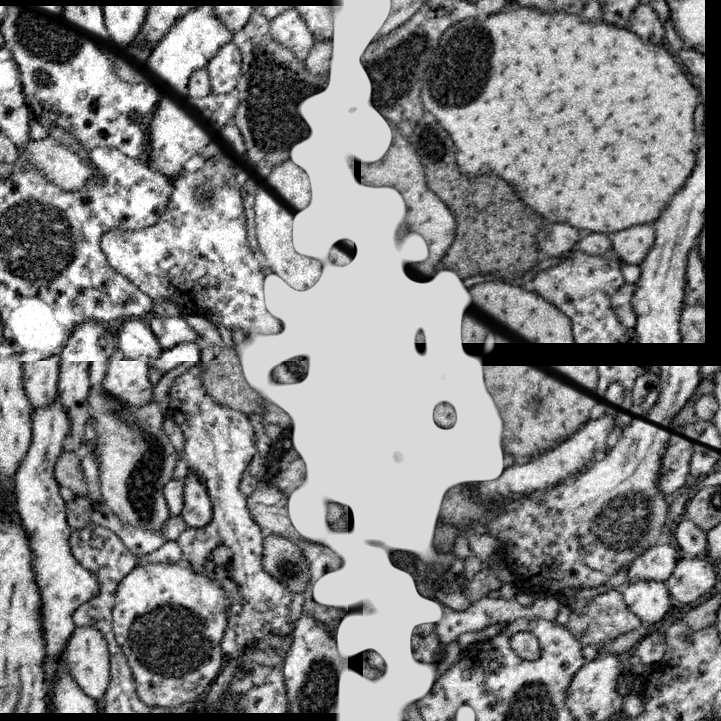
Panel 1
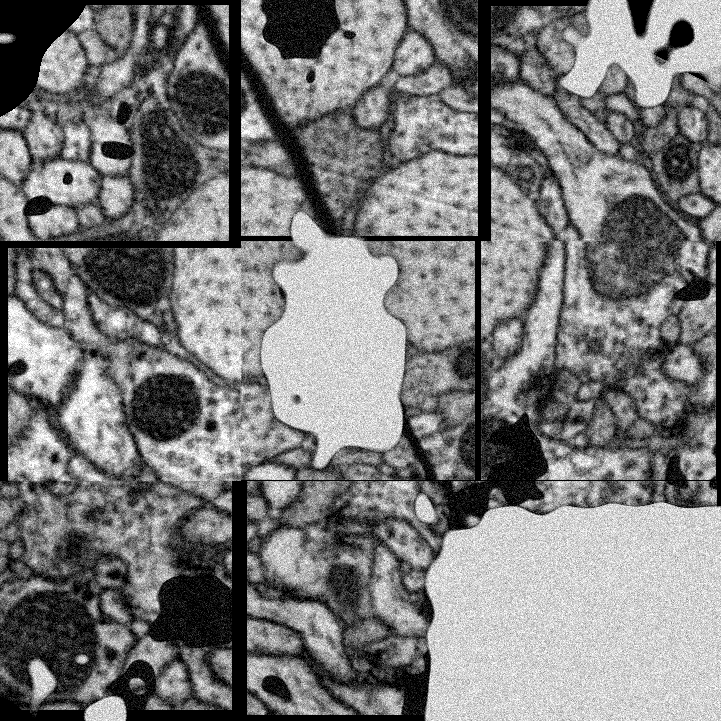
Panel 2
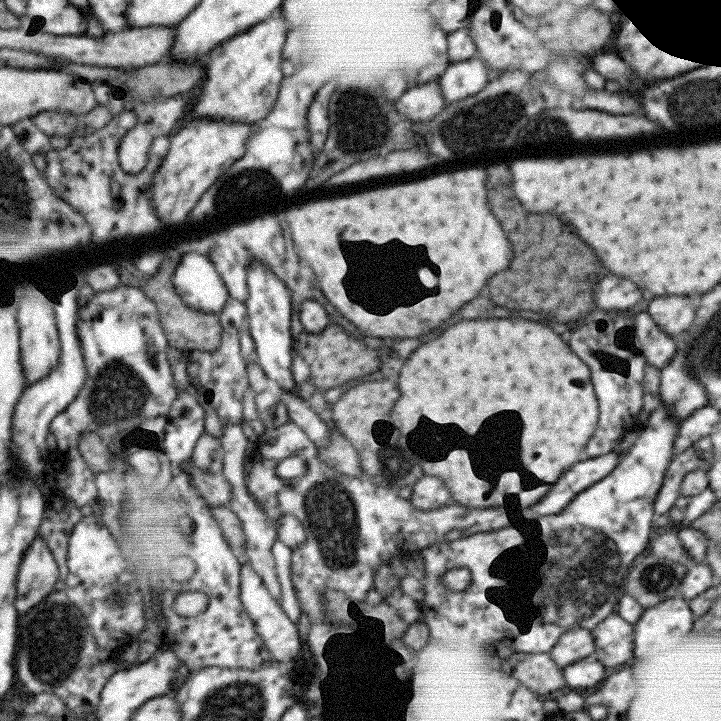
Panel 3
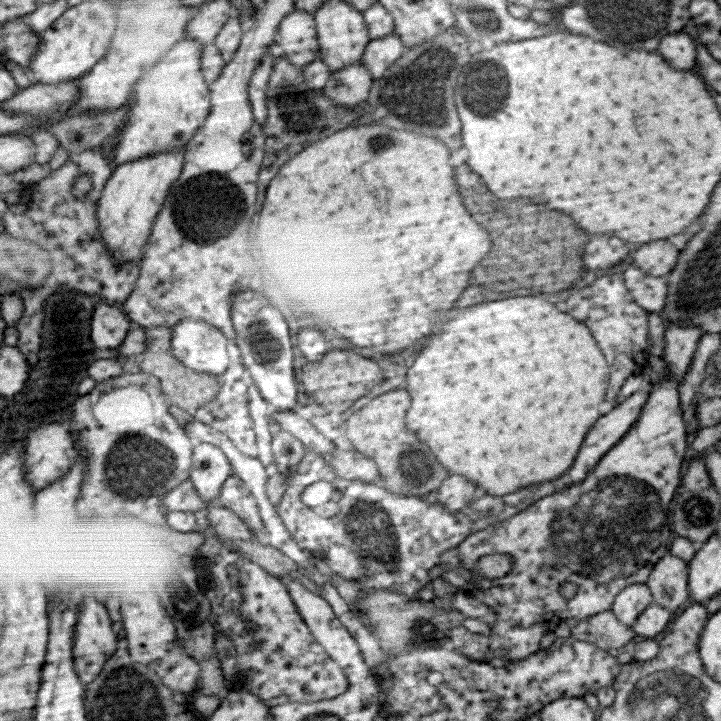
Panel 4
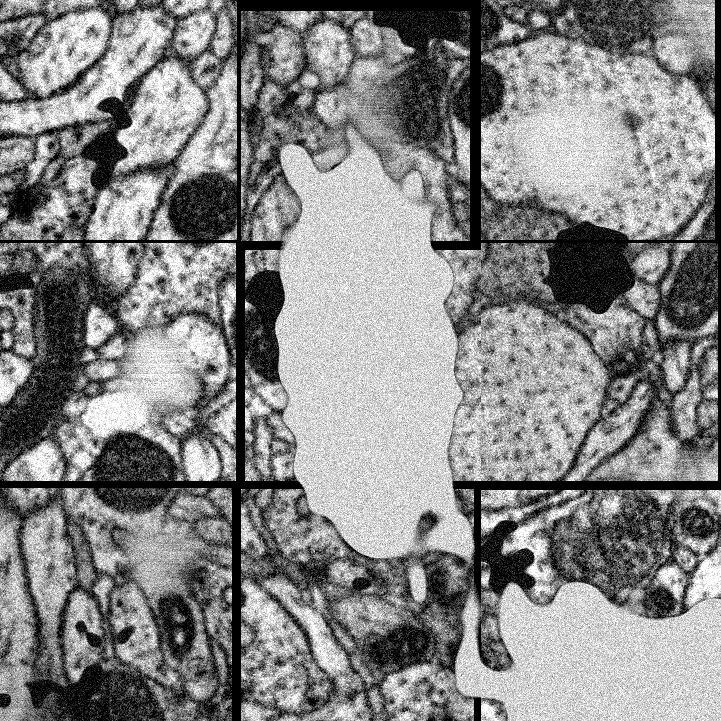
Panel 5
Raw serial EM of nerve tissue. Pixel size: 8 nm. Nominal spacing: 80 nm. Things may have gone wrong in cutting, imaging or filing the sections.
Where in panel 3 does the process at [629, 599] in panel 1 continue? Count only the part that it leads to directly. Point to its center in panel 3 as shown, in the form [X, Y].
[589, 672]

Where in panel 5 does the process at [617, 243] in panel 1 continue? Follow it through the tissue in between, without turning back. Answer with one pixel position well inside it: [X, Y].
[650, 266]

